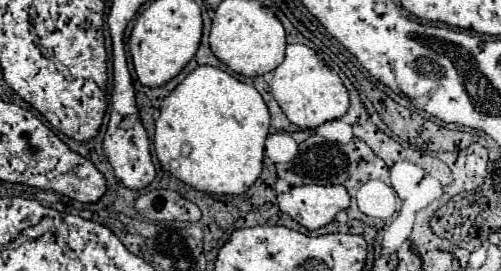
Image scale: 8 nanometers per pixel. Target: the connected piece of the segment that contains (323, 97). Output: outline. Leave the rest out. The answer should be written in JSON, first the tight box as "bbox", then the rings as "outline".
{"bbox":[270,44,348,130],"outline":[[[288,44],[284,62],[274,70],[270,82],[272,96],[288,116],[288,120],[300,128],[314,130],[328,120],[342,118],[348,110],[348,92],[340,76],[324,64],[324,60],[304,44]]]}

